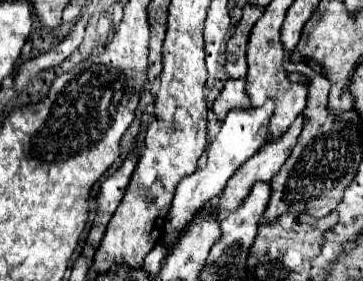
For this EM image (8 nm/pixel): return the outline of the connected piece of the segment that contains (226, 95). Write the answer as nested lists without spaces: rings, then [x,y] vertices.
[[[236,79],[236,81],[228,81],[226,83],[226,87],[220,93],[220,97],[212,105],[212,111],[214,111],[218,121],[224,121],[228,111],[232,111],[232,109],[246,109],[250,105],[250,99],[246,97],[244,85],[246,85],[244,79]]]

